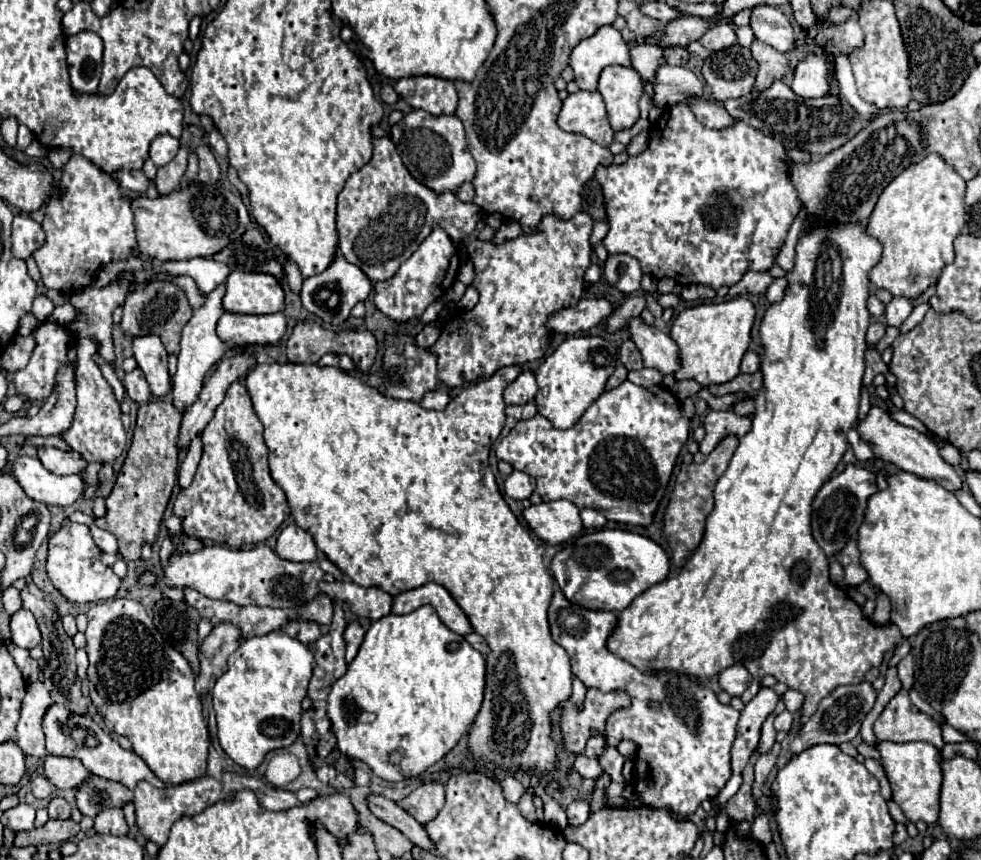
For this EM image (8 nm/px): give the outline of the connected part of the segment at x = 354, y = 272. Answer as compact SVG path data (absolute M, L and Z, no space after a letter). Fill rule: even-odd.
M337 254L337 258L333 260L333 266L329 266L329 270L325 270L325 274L317 274L313 278L303 280L303 288L301 288L299 296L301 296L305 310L309 310L311 314L321 318L327 326L341 326L349 318L351 308L369 296L371 288L373 288L373 284L369 282L369 278L365 278L365 274L361 274L361 270L357 270L357 266L345 262L345 258L341 258L341 254ZM331 294L339 296L339 304L335 310L327 308L327 300L331 298Z

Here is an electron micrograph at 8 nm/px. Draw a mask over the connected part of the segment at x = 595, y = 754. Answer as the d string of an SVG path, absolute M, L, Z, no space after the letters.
M593 730L593 732L591 732L591 738L587 740L585 754L587 754L589 758L599 758L605 748L607 748L607 738L605 738L605 734Z

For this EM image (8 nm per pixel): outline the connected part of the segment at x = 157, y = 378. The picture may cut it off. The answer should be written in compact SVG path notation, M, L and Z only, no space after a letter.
M157 334L135 336L133 356L139 368L145 372L153 396L161 398L171 390L171 378L167 374L167 350Z

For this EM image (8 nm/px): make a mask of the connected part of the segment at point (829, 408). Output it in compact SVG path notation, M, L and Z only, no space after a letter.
M809 216L805 228L799 234L797 246L795 246L795 266L787 272L787 288L781 302L775 302L767 308L761 326L759 336L763 344L763 356L761 356L761 372L763 372L763 386L755 394L755 414L751 418L751 430L739 440L739 446L729 462L729 468L719 478L715 486L715 508L707 516L705 536L695 550L695 554L687 560L687 564L681 568L681 572L675 578L667 578L649 590L645 590L639 598L633 600L629 608L619 612L619 624L609 638L609 650L613 650L617 656L625 658L633 666L641 670L677 670L683 674L693 674L701 682L711 678L713 674L719 674L727 666L743 664L751 676L763 678L763 676L775 676L777 682L783 682L791 690L799 690L805 696L805 704L801 708L803 718L811 718L819 706L819 702L829 696L837 686L841 684L859 684L863 682L869 668L879 666L885 652L893 648L895 644L901 644L901 634L897 626L873 626L869 622L859 604L853 602L847 592L833 584L827 570L827 556L819 548L819 544L811 536L811 502L819 488L831 478L833 470L841 462L845 450L847 450L847 432L857 422L857 410L859 410L859 396L861 396L861 378L865 372L865 352L867 352L867 328L871 324L871 314L867 310L867 298L869 298L869 272L873 266L881 260L883 246L877 238L867 234L867 226L863 222L821 222L817 216Z

